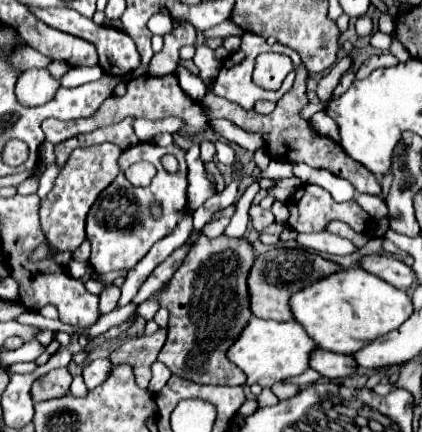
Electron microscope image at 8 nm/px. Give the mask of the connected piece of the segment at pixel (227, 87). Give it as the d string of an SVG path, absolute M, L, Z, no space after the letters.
M244 34L244 36L242 36L240 52L234 54L232 58L228 58L228 60L222 64L222 70L220 70L218 78L212 82L212 86L210 86L212 94L214 94L214 96L220 96L220 98L226 98L226 100L232 100L232 102L240 104L240 106L246 108L246 110L250 110L256 100L280 100L280 98L292 88L292 82L294 82L294 76L296 76L296 74L290 72L290 76L286 76L286 80L284 80L284 84L282 84L282 88L280 88L278 92L268 92L268 90L264 90L264 88L258 88L258 86L252 82L252 70L254 70L254 60L256 60L256 56L262 54L262 52L280 52L280 54L290 56L292 62L294 62L294 66L300 64L300 56L294 54L292 48L286 48L286 46L282 46L282 44L270 46L270 44L266 42L266 38L262 38L262 36Z

